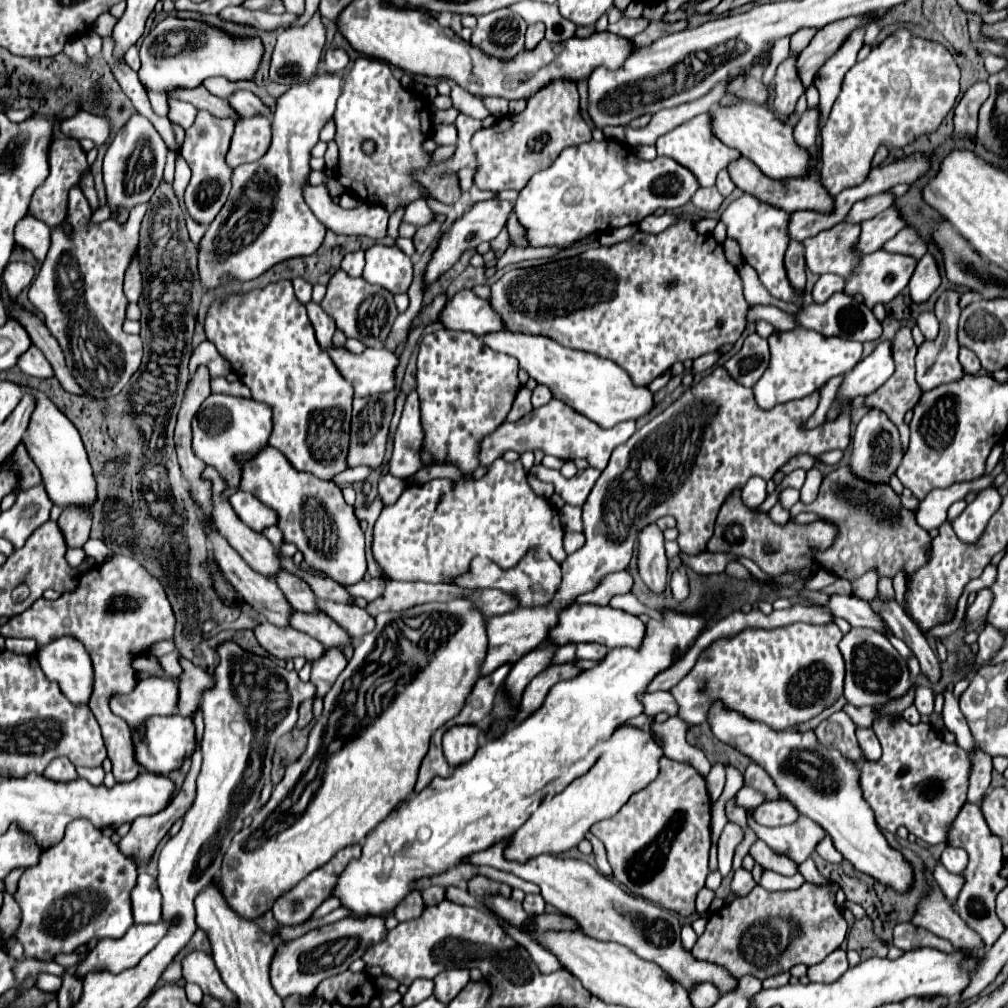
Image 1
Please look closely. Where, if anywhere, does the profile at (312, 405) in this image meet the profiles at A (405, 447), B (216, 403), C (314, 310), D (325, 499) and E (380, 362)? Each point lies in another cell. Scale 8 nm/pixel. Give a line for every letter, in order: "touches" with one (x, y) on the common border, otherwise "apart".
A: apart
B: touches (270, 414)
C: touches (314, 330)
D: touches (297, 469)
E: touches (341, 373)

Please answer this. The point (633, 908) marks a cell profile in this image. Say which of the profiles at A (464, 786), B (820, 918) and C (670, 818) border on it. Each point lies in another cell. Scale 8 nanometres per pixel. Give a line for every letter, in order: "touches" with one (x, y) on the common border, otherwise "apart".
A: touches (487, 848)
B: touches (716, 964)
C: touches (644, 897)

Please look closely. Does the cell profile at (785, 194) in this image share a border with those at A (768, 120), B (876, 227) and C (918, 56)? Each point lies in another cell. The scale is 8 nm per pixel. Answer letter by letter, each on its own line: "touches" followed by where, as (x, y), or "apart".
A: touches (768, 175)
B: apart
C: touches (825, 189)

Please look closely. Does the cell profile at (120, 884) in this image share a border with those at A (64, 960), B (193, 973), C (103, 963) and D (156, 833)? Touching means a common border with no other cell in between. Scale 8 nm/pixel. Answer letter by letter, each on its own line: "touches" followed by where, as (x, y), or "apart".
A: touches (62, 952)
B: apart
C: touches (118, 937)
D: touches (122, 851)

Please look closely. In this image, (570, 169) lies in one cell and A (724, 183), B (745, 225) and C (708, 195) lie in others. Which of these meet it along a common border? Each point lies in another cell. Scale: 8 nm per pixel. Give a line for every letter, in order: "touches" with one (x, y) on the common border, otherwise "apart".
A: apart
B: apart
C: touches (693, 194)

